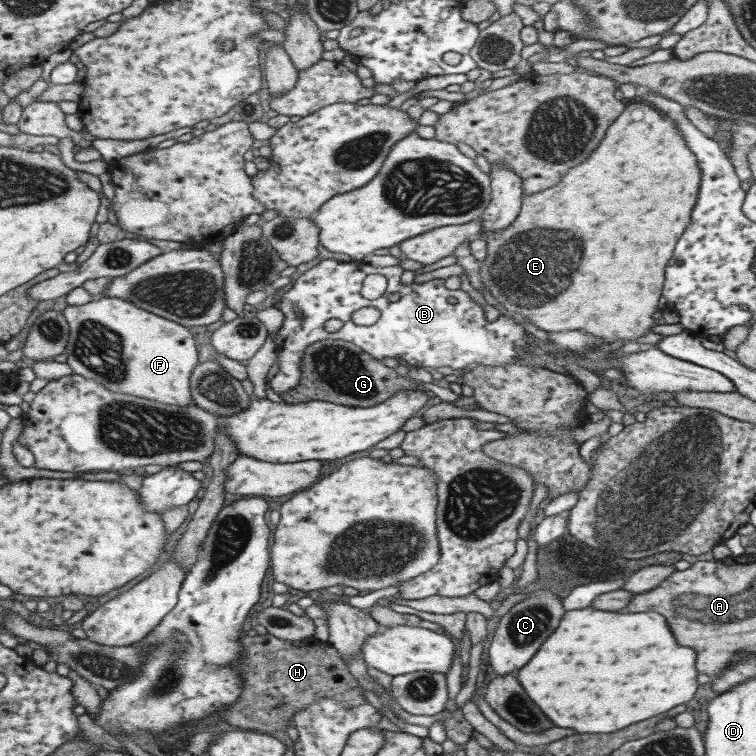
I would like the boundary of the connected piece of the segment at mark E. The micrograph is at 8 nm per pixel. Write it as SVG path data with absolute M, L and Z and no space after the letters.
M646 102L630 103L608 127L598 148L593 150L584 162L570 168L556 186L523 197L521 211L508 228L496 232L482 231L480 233L487 242L487 255L481 262L479 272L481 281L492 296L508 310L509 314L531 322L540 330L548 333L584 331L589 335L600 337L603 343L611 343L615 340L640 341L641 336L648 333L650 328L658 323L652 319L652 314L657 311L658 302L662 296L664 268L674 252L674 244L678 236L682 236L682 232L686 230L690 222L690 214L698 200L700 179L702 179L702 172L700 172L697 158L690 147L687 147L676 123Z

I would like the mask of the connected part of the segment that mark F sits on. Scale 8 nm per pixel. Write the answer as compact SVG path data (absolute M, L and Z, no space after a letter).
M99 296L87 304L68 305L63 315L69 324L69 339L65 348L66 363L72 373L90 378L108 391L138 396L168 405L192 405L190 376L198 366L198 350L189 327L182 326L146 310L140 310L127 300Z

